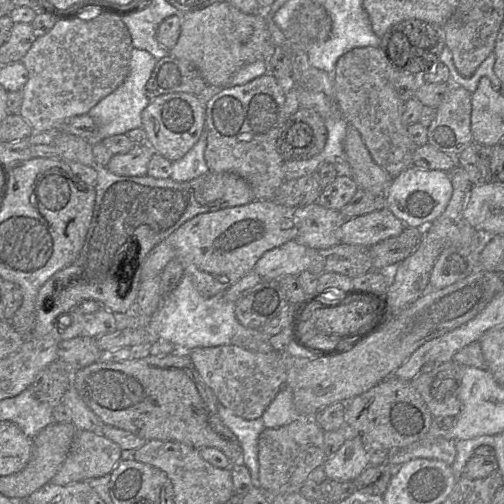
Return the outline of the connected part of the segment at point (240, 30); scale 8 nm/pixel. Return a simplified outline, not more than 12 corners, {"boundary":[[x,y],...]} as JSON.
{"boundary":[[262,11],[181,13],[169,52],[226,86],[275,45]]}

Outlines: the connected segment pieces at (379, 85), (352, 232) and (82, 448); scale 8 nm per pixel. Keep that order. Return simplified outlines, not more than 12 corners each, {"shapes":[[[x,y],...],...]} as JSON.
{"shapes":[[[379,47],[333,72],[335,103],[392,177],[417,145]],[[387,208],[346,219],[341,243],[371,247],[407,228]],[[78,430],[49,483],[69,485],[111,474],[120,446]]]}

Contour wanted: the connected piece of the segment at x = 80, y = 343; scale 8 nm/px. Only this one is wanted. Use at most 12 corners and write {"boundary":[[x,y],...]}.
{"boundary":[[96,338],[59,343],[58,360],[76,371],[97,362]]}

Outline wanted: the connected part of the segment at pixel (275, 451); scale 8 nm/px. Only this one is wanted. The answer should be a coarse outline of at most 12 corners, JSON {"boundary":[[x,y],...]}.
{"boundary":[[312,418],[265,428],[259,487],[298,492],[325,461]]}

